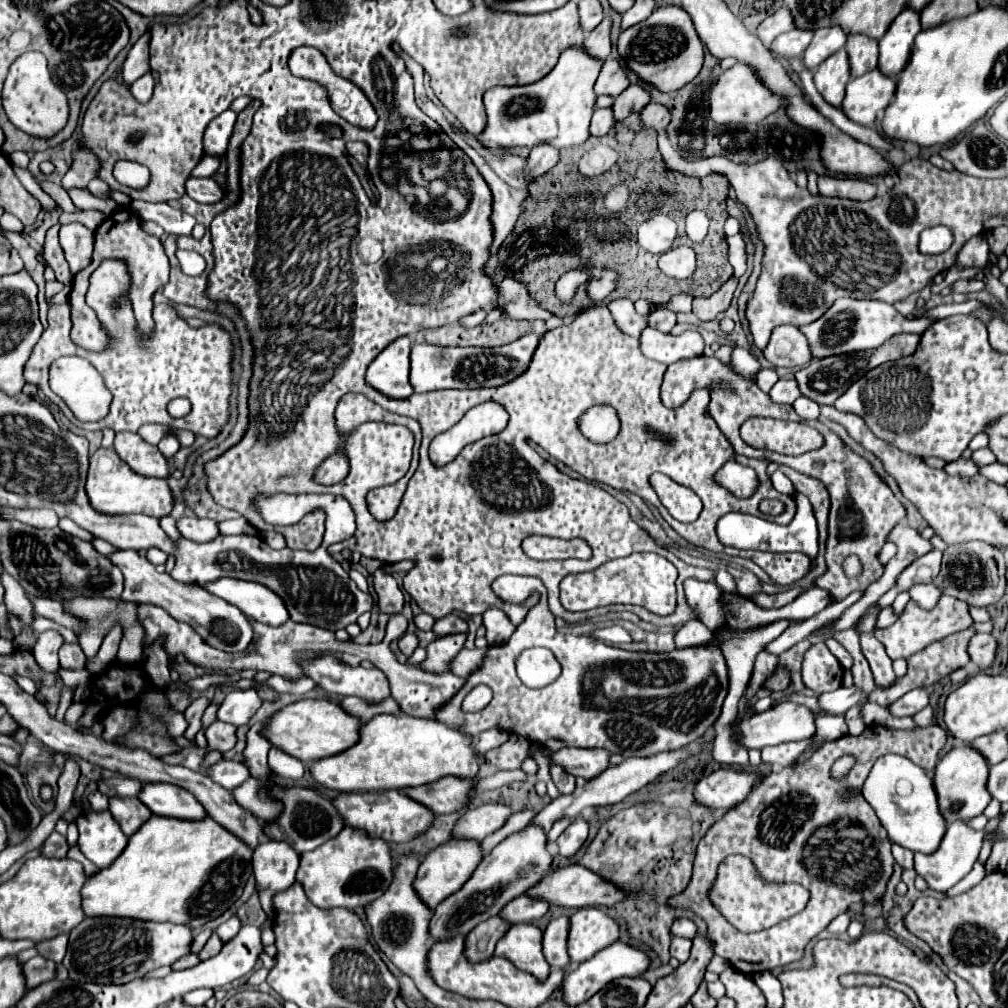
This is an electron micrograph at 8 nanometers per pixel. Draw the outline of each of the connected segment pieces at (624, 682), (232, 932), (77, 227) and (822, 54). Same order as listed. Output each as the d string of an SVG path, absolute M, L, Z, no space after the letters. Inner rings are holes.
M501 576L493 582L493 590L503 596L505 600L517 604L523 602L533 590L541 592L541 600L535 608L529 610L527 618L515 628L513 636L503 646L491 646L487 648L481 668L469 674L463 688L443 706L437 708L437 718L449 726L461 728L463 732L469 732L473 738L479 736L479 732L489 728L503 728L505 732L517 732L519 736L527 738L529 742L537 742L545 746L549 752L557 752L565 746L573 748L609 748L611 754L621 754L625 758L629 756L653 756L663 750L677 750L683 748L695 740L699 740L707 728L713 726L717 716L721 714L723 700L727 696L727 672L725 672L725 660L719 650L717 638L709 646L701 648L683 648L673 650L669 654L651 654L651 652L627 652L609 644L603 644L591 636L573 636L573 634L559 634L555 630L555 616L547 608L547 588L539 578L529 576ZM533 646L545 646L549 648L559 664L563 666L561 676L539 690L531 690L525 684L521 684L517 672L515 672L515 658ZM487 684L493 690L493 700L481 710L481 712L463 712L461 702L467 696L467 692L477 686Z
M233 916L233 918L229 918L227 922L223 922L223 924L217 928L217 936L221 938L221 942L229 942L233 936L237 936L239 928L241 928L241 922L239 922L237 916Z
M65 224L59 232L65 258L71 266L71 272L77 274L91 262L93 254L93 232L83 224Z
M839 26L831 28L821 28L815 32L811 46L803 54L803 64L809 70L815 70L825 58L835 54L839 48L843 48L847 42L845 32Z

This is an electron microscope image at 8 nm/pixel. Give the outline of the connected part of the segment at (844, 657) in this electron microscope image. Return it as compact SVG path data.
M826 639L825 644L831 651L831 653L837 658L843 669L851 669L853 665L853 659L850 653L837 641L834 639Z

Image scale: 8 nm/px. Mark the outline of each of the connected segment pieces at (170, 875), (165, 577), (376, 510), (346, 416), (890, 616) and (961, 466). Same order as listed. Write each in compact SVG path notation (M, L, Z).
M153 814L129 838L127 848L113 866L87 878L85 888L81 890L85 916L129 916L137 920L189 924L191 928L199 928L221 916L239 900L245 882L251 876L251 856L253 848L217 824L211 816L205 816L203 820L179 820Z
M117 550L107 558L123 572L123 578L125 578L125 590L121 594L123 600L137 600L137 602L161 606L175 620L187 622L189 626L193 626L195 632L213 648L219 648L225 652L241 652L251 644L253 626L251 626L251 620L239 608L233 608L221 598L209 596L209 592L205 592L197 584L177 582L169 574L159 574L155 566L137 550Z
M413 452L413 462L411 462L409 472L397 484L387 486L387 492L375 492L375 504L371 504L371 508L369 508L369 512L375 516L375 520L385 522L385 520L395 516L397 506L399 506L399 502L405 494L407 482L409 482L409 478L413 476L413 472L417 468L417 462L419 462L419 452Z
M345 394L337 406L337 428L341 428L341 432L349 432L359 424L377 420L377 422L391 422L391 424L401 424L407 426L415 440L421 444L421 426L417 424L417 420L413 418L405 418L405 416L397 416L391 414L387 410L383 410L381 406L373 404L371 400L367 400L361 394Z
M887 606L887 608L883 608L883 610L879 612L879 616L877 616L877 624L875 624L875 630L891 626L895 620L897 620L897 616L893 614L893 608L891 608L891 606Z
M959 458L955 462L949 462L945 466L945 470L949 474L953 474L953 476L969 476L969 478L975 476L975 474L979 474L979 466L973 460L965 460L965 458Z

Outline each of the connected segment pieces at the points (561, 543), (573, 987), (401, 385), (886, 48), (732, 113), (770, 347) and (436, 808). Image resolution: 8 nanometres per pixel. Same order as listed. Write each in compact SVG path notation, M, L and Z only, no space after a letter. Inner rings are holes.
M527 536L523 540L523 550L533 560L565 560L565 558L589 558L591 548L585 540L561 540L561 538L545 538L545 536Z
M615 942L607 948L603 948L601 952L597 952L593 958L589 958L587 962L581 962L575 970L571 970L567 974L567 978L563 980L563 996L565 996L565 1002L571 1004L571 1006L577 1006L585 1000L589 1000L593 994L597 994L605 984L617 980L617 978L637 978L637 976L643 976L647 970L649 970L649 956L631 946L631 944L623 944L623 942Z
M403 336L389 344L365 372L365 382L393 400L405 400L413 394L409 384L409 352L411 338Z
M905 8L879 40L879 68L885 76L895 78L909 62L915 36L921 32L919 12Z
M735 64L733 68L729 68L713 86L713 92L709 96L711 100L711 118L717 124L749 124L749 122L761 122L763 118L767 118L769 114L773 114L775 110L779 110L783 106L783 98L781 94L771 92L761 78L757 76L755 68L749 64Z
M797 326L775 328L763 354L773 366L783 368L803 368L813 360L809 342Z
M437 780L437 784L425 784L425 788L405 788L401 792L437 816L461 810L469 802L469 788L471 780Z

